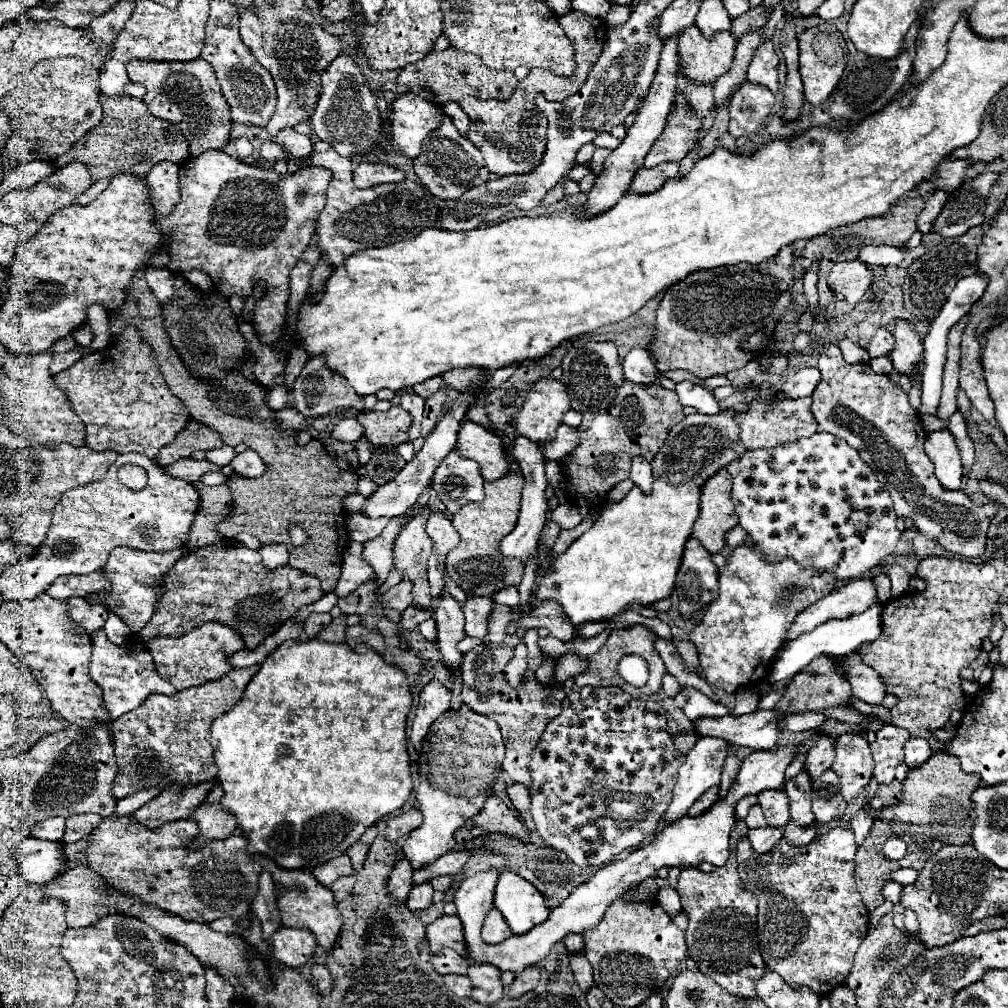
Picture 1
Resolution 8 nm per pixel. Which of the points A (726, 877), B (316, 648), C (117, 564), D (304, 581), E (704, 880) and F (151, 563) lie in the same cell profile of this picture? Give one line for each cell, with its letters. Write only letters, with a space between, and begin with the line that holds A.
A E
B
C F
D

